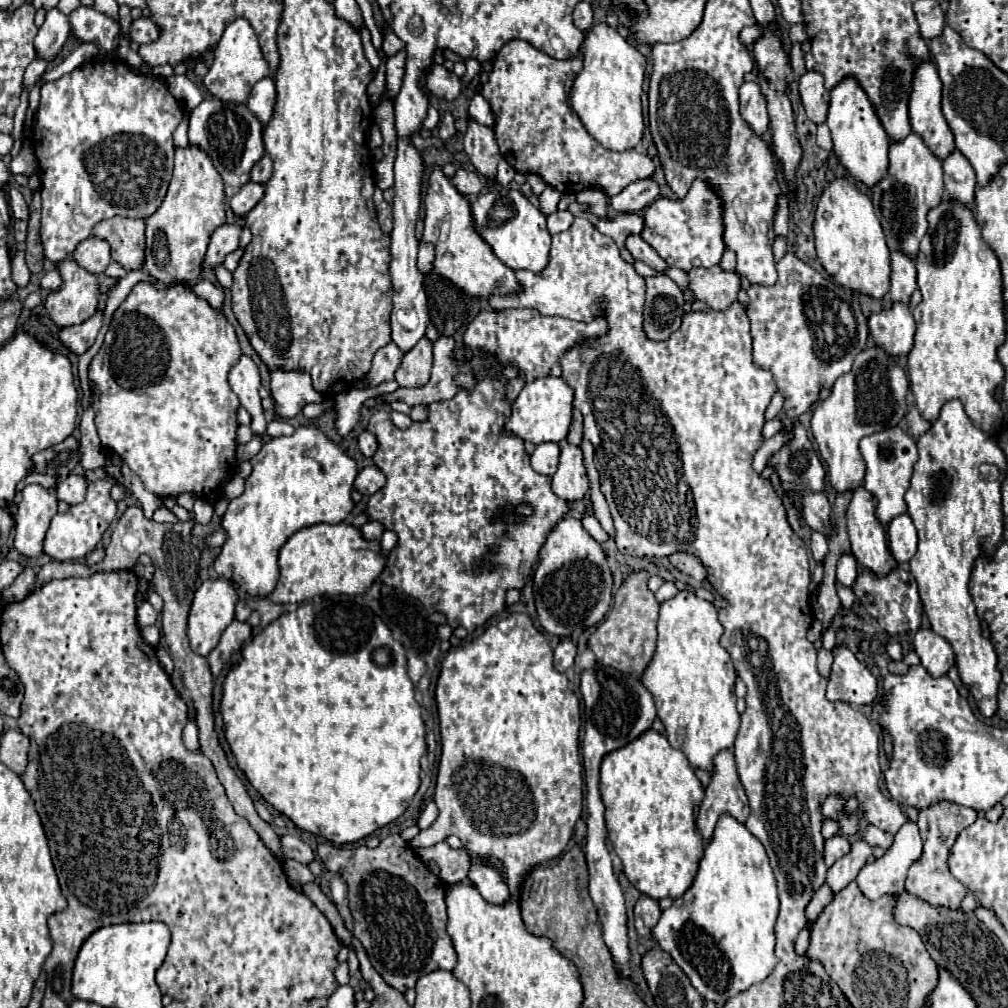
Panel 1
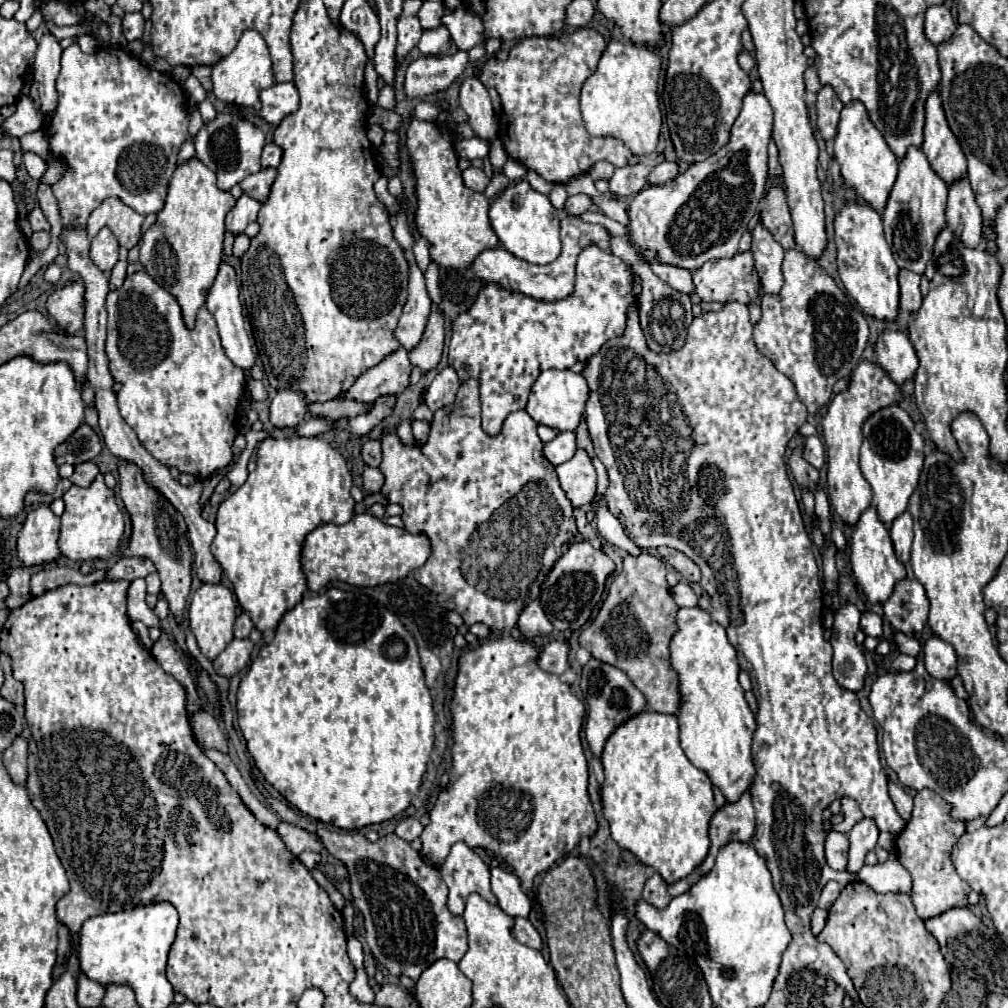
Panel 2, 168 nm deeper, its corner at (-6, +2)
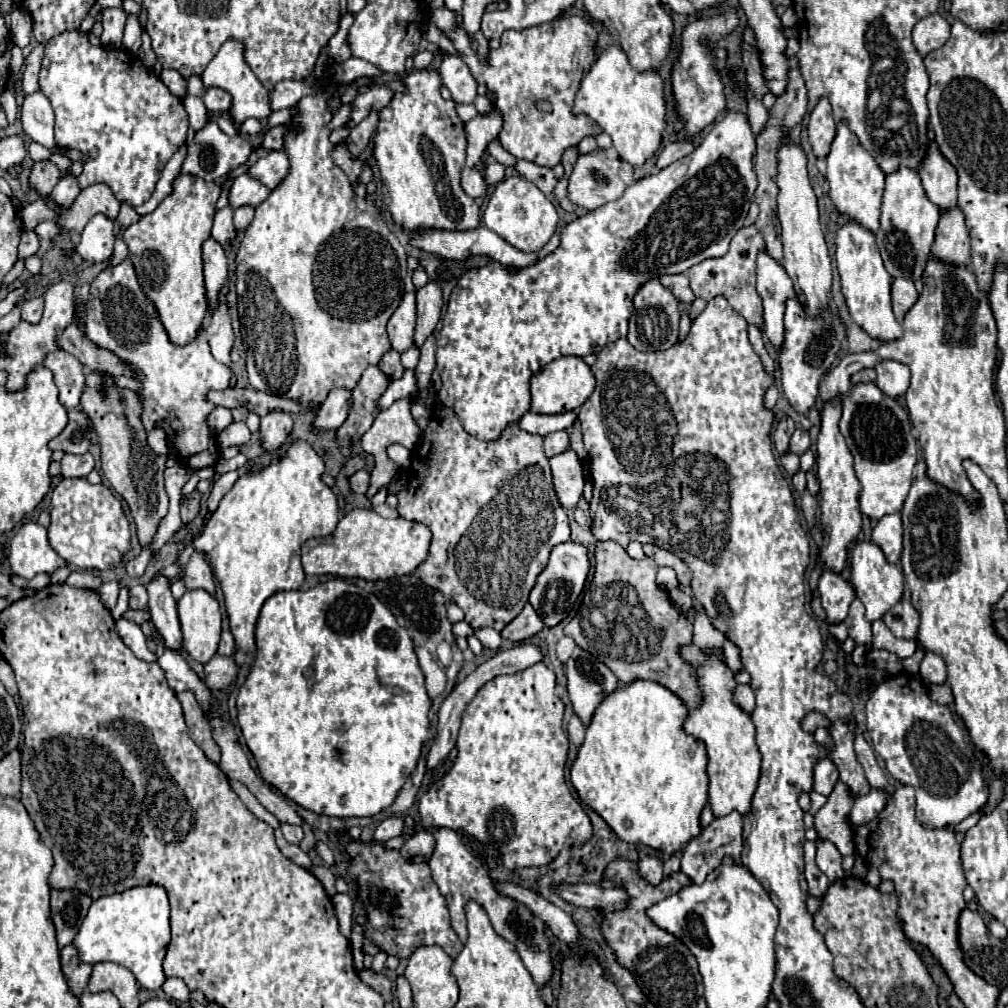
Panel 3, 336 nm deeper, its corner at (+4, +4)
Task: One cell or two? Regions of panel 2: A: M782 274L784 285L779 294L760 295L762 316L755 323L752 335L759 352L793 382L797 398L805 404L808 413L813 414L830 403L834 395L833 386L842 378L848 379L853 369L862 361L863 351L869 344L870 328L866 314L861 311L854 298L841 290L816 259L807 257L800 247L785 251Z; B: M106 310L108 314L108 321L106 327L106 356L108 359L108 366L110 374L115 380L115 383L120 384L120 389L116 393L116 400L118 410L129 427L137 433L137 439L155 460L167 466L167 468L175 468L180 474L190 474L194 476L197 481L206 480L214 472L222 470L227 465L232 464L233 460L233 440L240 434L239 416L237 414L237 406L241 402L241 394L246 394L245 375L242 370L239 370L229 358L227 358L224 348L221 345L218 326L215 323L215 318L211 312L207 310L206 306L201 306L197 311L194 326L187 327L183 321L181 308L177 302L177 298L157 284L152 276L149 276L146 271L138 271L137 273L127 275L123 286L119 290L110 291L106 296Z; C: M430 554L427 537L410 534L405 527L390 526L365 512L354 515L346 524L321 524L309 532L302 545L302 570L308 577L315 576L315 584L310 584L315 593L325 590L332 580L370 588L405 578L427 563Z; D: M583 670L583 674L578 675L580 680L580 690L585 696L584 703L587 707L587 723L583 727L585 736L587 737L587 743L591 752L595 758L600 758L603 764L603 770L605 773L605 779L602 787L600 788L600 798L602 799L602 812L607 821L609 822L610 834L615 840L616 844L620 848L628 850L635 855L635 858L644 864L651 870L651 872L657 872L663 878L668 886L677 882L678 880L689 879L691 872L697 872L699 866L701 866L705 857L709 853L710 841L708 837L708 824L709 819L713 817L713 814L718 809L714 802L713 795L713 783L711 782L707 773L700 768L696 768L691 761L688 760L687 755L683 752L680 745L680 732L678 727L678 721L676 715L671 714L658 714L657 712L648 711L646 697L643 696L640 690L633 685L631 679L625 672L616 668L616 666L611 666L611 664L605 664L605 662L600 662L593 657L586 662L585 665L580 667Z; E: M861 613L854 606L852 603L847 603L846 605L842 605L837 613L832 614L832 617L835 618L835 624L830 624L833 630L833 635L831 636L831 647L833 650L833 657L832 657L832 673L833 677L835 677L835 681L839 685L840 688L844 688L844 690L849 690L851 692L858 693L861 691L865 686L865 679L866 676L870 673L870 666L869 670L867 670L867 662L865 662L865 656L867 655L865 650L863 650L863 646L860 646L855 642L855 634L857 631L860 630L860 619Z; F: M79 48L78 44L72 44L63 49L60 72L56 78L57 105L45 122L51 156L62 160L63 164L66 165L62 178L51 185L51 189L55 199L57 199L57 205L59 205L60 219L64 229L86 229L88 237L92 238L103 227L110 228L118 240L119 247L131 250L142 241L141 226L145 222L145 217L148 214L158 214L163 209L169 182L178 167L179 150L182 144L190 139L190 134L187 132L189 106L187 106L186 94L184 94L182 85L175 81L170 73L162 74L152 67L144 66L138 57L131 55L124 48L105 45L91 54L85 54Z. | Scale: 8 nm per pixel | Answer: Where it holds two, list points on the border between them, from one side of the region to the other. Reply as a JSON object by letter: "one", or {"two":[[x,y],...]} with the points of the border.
{"A":"one","B":"one","C":"one","D":{"two":[[647,711],[645,710],[627,719],[605,741],[600,757]]},"E":"one","F":{"two":[[145,216],[126,205],[118,197],[107,197],[88,216],[86,228]]}}

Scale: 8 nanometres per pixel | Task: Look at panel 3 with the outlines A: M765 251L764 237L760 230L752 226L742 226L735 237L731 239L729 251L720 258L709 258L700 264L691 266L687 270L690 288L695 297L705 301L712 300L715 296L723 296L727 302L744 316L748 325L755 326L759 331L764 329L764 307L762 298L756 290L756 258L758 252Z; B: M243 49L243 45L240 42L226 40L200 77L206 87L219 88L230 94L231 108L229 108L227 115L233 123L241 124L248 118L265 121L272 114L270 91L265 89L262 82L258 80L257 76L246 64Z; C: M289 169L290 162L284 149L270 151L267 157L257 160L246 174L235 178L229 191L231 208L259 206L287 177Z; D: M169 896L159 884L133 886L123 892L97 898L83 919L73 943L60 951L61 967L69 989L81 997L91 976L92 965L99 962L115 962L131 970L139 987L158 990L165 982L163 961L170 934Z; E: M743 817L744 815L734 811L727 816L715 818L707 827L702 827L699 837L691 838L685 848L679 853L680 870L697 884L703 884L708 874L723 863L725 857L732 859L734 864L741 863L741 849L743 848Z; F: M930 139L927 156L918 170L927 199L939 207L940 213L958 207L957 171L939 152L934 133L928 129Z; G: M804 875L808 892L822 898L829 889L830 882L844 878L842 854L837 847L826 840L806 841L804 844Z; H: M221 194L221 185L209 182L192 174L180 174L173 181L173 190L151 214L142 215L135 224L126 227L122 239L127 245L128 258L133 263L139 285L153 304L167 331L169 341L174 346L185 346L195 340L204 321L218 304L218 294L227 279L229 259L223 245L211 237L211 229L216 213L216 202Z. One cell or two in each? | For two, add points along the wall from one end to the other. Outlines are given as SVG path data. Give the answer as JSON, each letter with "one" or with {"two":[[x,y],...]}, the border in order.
{"A":"one","B":"one","C":{"two":[[246,174],[248,173],[258,179],[268,189],[272,190]]},"D":{"two":[[71,943],[78,952],[78,957],[91,965]]},"E":"one","F":"one","G":{"two":[[816,842],[815,864],[830,881]]},"H":{"two":[[210,237],[201,245],[203,280],[208,301],[208,312]]}}

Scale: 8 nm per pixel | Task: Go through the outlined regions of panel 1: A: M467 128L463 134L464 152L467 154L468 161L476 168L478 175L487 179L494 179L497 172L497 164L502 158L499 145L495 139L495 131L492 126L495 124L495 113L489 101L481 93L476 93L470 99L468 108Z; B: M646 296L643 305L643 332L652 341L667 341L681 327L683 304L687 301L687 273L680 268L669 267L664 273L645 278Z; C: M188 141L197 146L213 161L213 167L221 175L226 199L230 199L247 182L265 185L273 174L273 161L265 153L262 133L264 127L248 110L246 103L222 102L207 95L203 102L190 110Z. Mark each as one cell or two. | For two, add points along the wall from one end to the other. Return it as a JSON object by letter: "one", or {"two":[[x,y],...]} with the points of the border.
{"A":{"two":[[469,114],[480,122],[491,127]]},"B":{"two":[[664,274],[668,275],[685,291]]},"C":{"two":[[265,153],[250,169],[250,180]]}}

